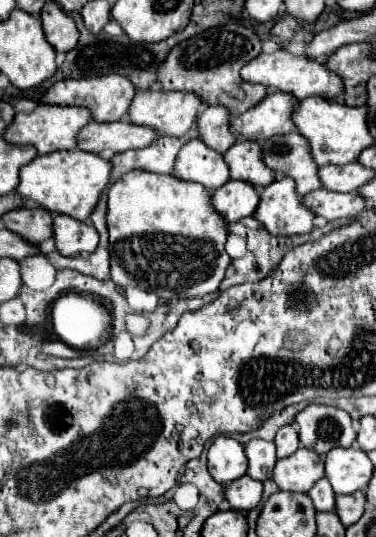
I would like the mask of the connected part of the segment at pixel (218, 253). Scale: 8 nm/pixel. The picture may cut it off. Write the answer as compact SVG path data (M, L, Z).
M130 171L108 189L108 231L110 231L110 275L118 287L140 287L156 293L160 299L202 297L218 289L224 279L230 255L224 251L228 237L226 219L210 205L212 193L200 183L182 181L174 175L150 175L148 171Z

